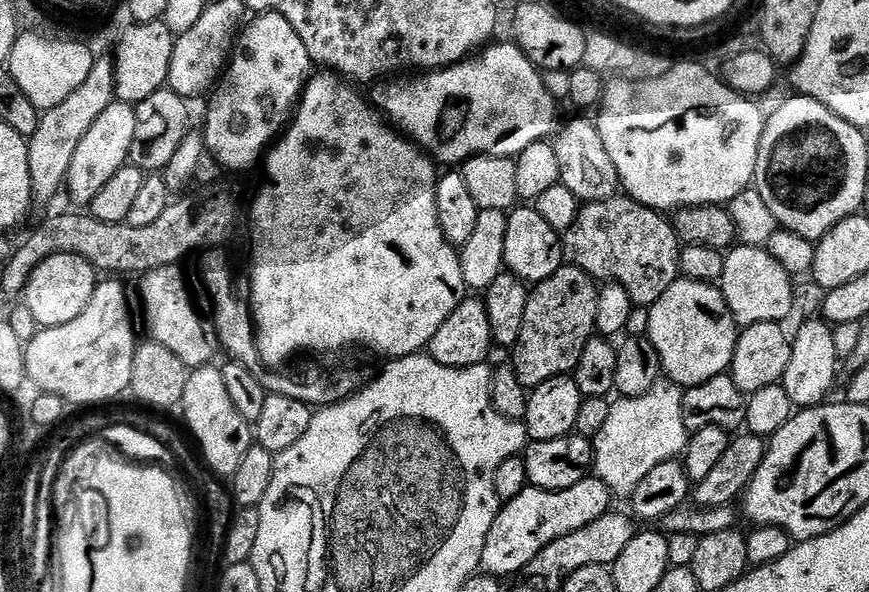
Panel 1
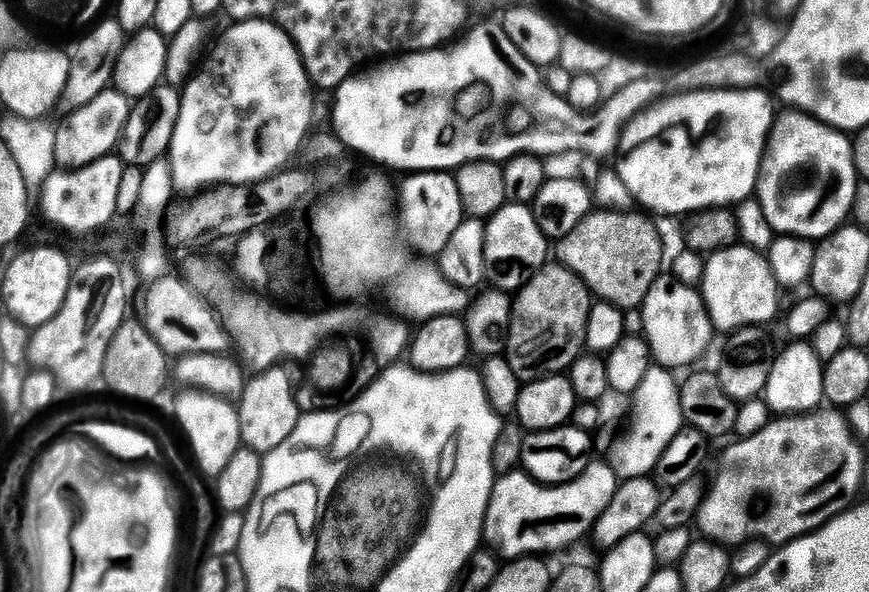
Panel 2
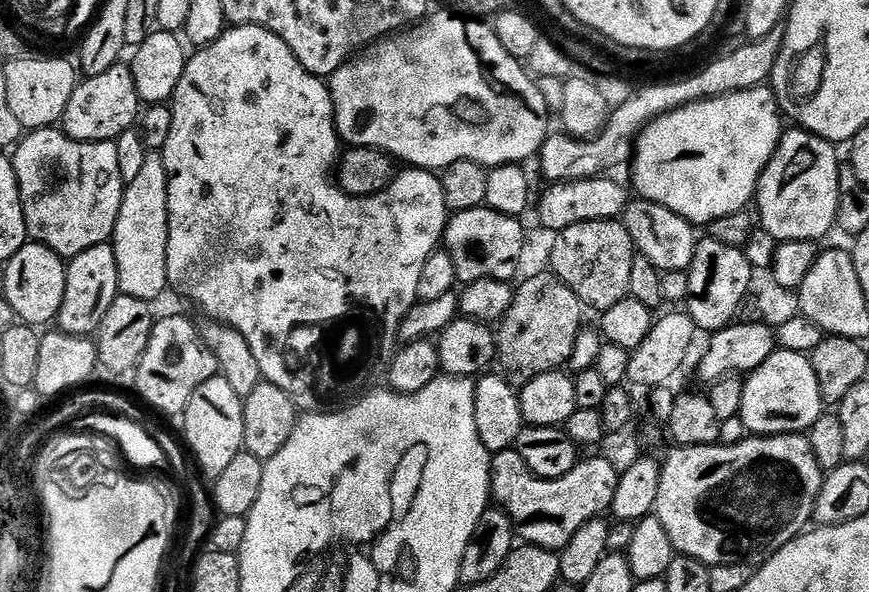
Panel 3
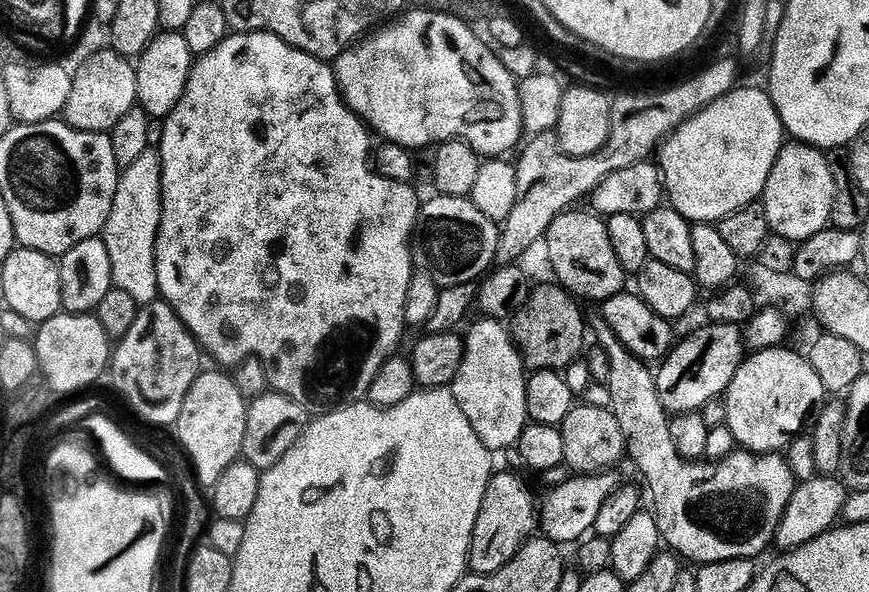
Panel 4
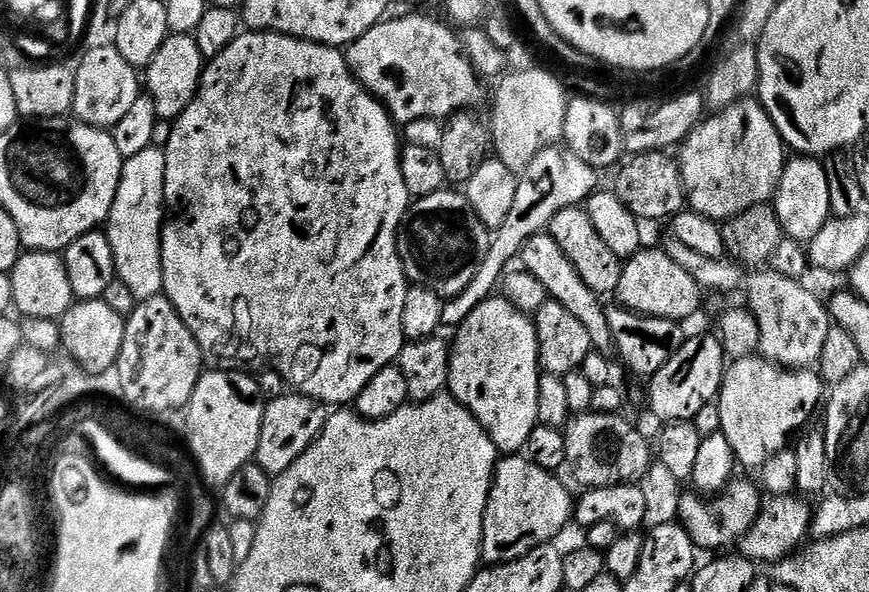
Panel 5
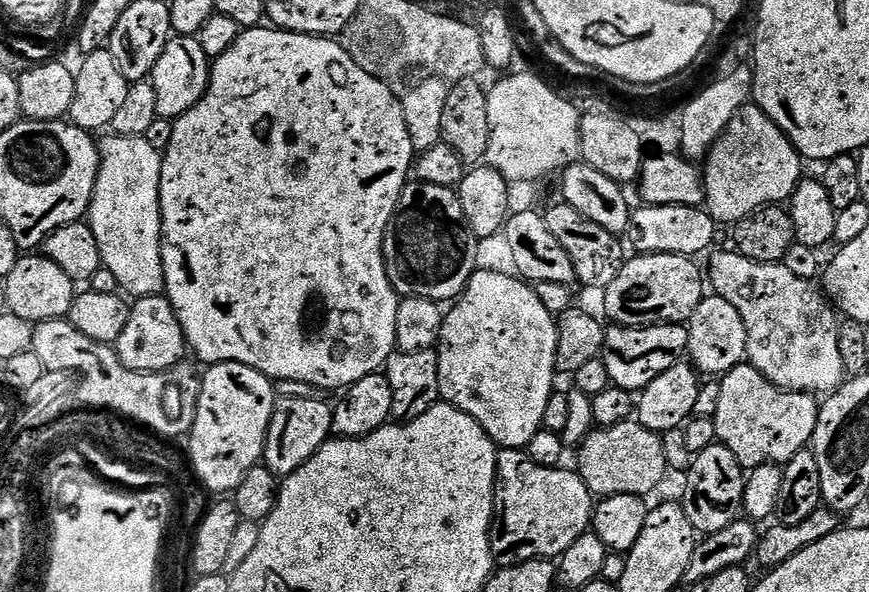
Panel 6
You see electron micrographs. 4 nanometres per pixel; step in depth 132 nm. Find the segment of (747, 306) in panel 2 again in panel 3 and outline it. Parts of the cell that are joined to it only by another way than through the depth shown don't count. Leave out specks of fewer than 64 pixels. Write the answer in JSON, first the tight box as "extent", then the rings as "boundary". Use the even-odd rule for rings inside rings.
{"extent":[686,238,754,334],"boundary":[[[705,238],[696,245],[696,257],[694,257],[690,271],[687,273],[687,278],[690,295],[686,304],[687,315],[692,316],[695,322],[698,322],[698,326],[704,328],[707,333],[715,334],[721,332],[739,317],[736,315],[739,314],[744,299],[749,299],[754,288],[754,267],[748,260],[748,253],[744,248],[726,246],[717,240]]]}

